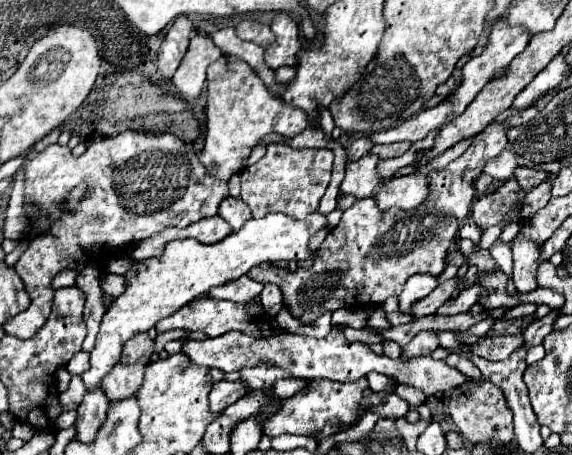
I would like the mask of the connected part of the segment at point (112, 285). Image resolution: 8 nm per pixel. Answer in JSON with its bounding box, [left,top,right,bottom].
[102,274,126,296]

